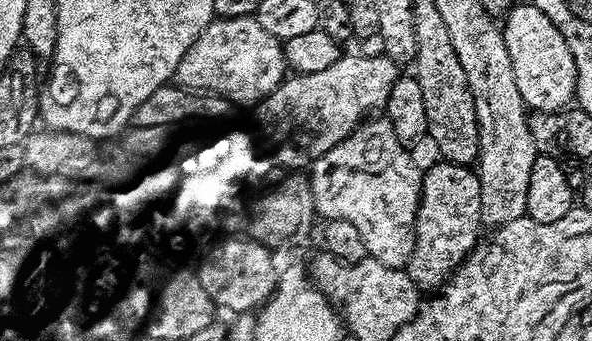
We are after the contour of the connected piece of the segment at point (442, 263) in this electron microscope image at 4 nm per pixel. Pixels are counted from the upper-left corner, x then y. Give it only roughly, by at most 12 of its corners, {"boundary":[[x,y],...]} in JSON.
{"boundary":[[423,171],[407,276],[423,293],[480,242],[478,174]]}

